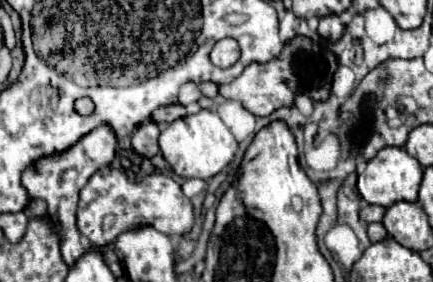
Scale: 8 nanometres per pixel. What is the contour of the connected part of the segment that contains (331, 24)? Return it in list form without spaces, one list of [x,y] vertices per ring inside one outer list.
[[[325,16],[319,20],[317,32],[321,38],[335,42],[335,40],[339,40],[339,36],[343,36],[343,24],[341,24],[339,16]]]

